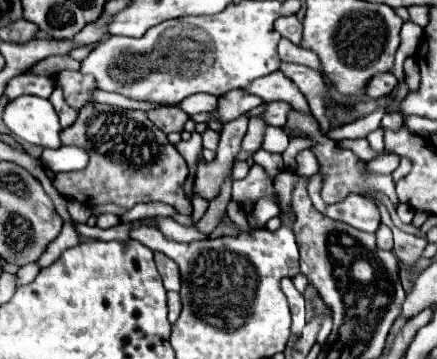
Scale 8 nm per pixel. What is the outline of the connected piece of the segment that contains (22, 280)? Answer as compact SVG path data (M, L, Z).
M35 262L35 264L25 264L25 266L21 266L19 272L17 272L17 286L23 286L23 284L33 282L39 270L41 270L41 268L39 268L37 262Z

